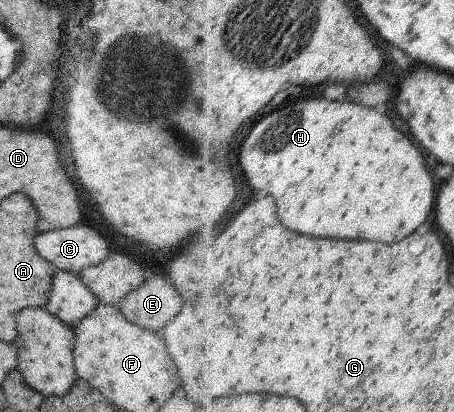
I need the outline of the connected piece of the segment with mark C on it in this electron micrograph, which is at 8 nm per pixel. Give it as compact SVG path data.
M82 222L70 228L38 233L34 239L34 248L44 260L54 264L58 271L71 272L77 276L85 268L100 264L111 252L102 234Z

